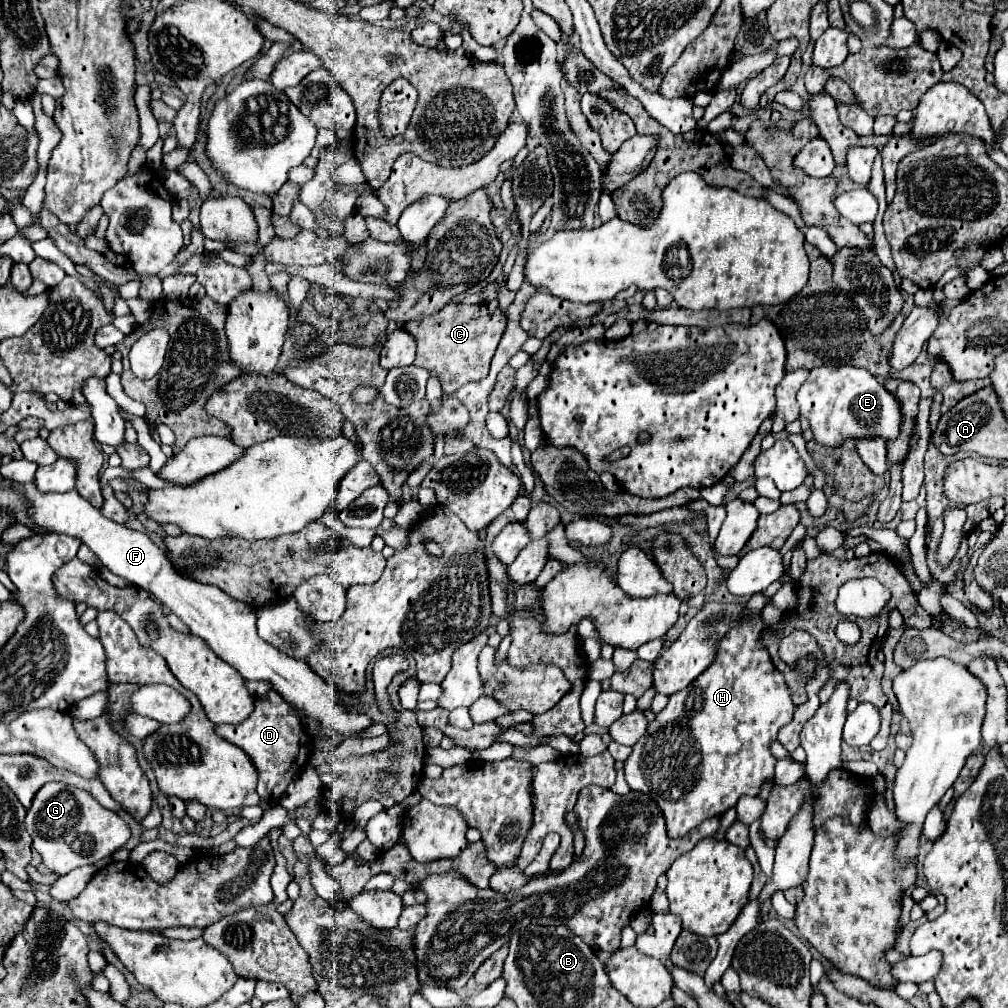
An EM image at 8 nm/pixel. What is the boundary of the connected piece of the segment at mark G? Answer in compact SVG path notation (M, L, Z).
M61 781L47 783L35 793L25 817L25 827L45 867L59 875L109 857L131 837L127 823L115 811L99 805L91 793Z

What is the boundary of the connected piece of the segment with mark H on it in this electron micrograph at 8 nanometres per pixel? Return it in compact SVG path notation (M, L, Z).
M755 593L747 611L751 621L737 623L719 643L717 659L705 669L687 689L673 693L667 707L649 723L647 733L635 743L631 757L625 761L625 779L633 791L653 797L665 813L669 837L683 837L701 821L723 815L737 803L741 795L757 795L765 779L773 777L775 757L769 753L769 743L777 739L777 731L793 717L795 705L787 691L783 675L773 667L769 653L759 645L759 633L765 625L761 621L761 607L769 599Z

